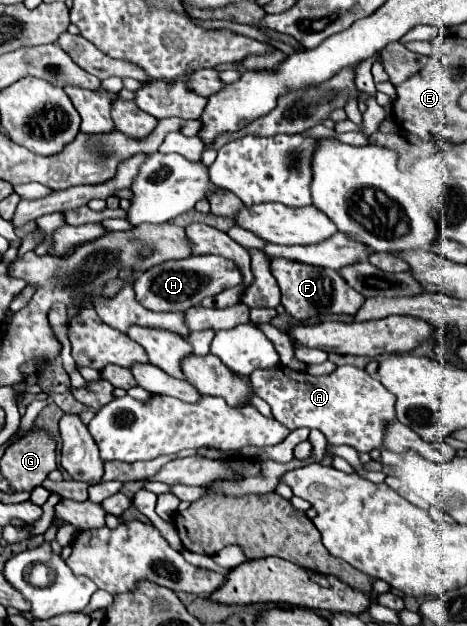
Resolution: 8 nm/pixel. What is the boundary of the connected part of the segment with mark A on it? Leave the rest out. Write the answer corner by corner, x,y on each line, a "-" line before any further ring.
274,366
268,370
254,370
250,374
252,386
260,398
264,398
274,418
286,426
290,432
298,428
318,428
330,444
348,444
358,452
370,452
372,448
382,448
382,424
394,420
394,394
390,394
382,382
370,376
366,370
354,366
338,366
336,372
328,376
310,376
308,372
294,372
286,366

